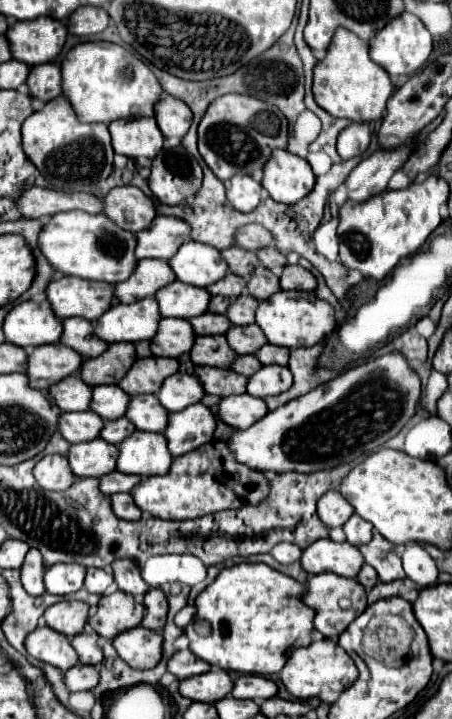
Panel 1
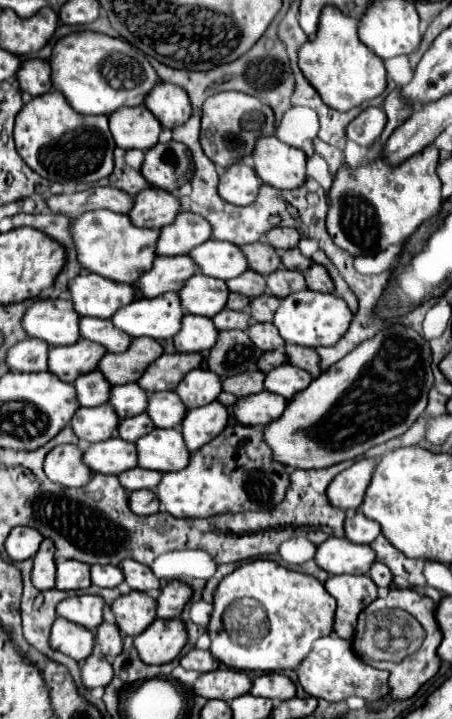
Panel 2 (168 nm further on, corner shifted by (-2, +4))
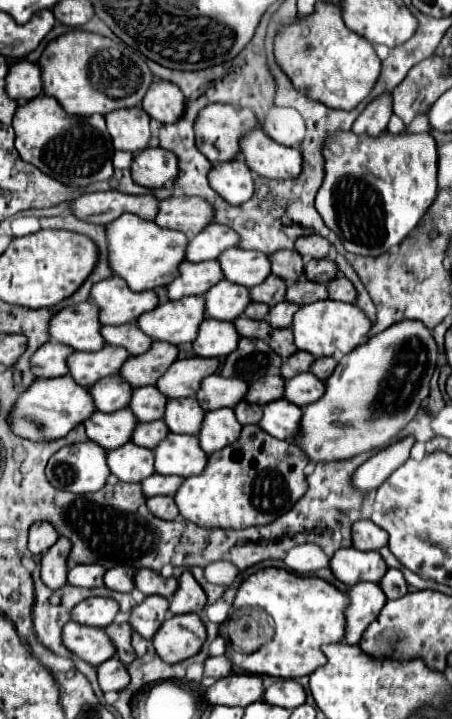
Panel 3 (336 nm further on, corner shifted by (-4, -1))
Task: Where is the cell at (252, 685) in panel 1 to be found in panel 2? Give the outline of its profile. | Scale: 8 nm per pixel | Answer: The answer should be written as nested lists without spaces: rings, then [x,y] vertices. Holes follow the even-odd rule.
[[[269,672],[269,674],[261,674],[253,680],[249,694],[271,698],[271,700],[289,700],[295,696],[295,684],[283,674]]]

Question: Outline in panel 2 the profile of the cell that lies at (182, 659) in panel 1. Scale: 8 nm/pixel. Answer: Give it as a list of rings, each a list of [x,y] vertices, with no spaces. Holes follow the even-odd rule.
[[[193,648],[193,650],[189,650],[189,652],[181,658],[181,666],[183,666],[185,670],[209,672],[209,670],[219,668],[219,662],[211,656],[211,652],[209,652],[209,650],[199,650],[199,648]]]

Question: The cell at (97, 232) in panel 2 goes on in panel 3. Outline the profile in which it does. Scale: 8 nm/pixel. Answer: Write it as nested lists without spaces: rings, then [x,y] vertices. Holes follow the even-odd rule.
[[[125,213],[117,221],[113,221],[107,227],[107,239],[111,267],[115,275],[121,275],[133,291],[169,285],[179,273],[179,265],[185,261],[185,249],[189,243],[185,233],[159,227],[155,221],[141,219],[133,213]]]

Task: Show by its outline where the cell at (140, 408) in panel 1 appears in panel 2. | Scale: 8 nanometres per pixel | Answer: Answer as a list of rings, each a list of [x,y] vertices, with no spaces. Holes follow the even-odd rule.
[[[153,392],[149,394],[145,412],[157,428],[175,428],[179,420],[183,420],[183,412],[187,412],[187,408],[175,392]]]

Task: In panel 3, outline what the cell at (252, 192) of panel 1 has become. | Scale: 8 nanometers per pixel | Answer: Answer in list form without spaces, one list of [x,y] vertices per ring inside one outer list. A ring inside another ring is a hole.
[[[241,157],[215,165],[209,171],[209,185],[231,205],[241,205],[253,195],[253,177]]]

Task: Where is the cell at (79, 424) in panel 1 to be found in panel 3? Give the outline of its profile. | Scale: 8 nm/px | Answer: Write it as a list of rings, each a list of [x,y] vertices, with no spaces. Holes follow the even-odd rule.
[[[131,409],[113,411],[113,413],[95,411],[83,425],[85,425],[91,441],[95,441],[97,445],[103,445],[107,451],[111,451],[111,449],[125,445],[131,439],[131,435],[137,427],[137,419],[133,417]]]

